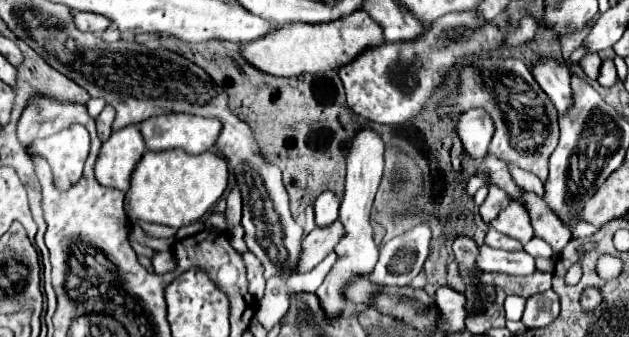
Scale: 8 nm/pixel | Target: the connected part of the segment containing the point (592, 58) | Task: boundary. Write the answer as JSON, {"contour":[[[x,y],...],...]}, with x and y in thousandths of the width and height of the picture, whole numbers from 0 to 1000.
{"contour":[[[935,160],[935,166],[928,166],[928,172],[922,178],[922,196],[925,196],[928,220],[932,220],[935,231],[941,231],[941,237],[951,231],[954,190],[957,190],[957,178],[951,172],[951,160]]]}

